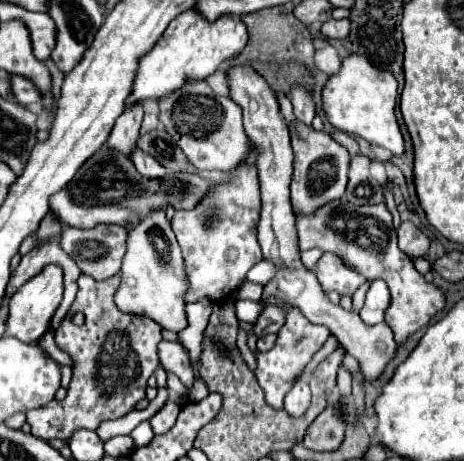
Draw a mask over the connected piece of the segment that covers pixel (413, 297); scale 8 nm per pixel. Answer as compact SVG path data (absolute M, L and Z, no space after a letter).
M338 200L320 208L316 216L298 216L296 228L302 252L310 248L332 252L364 278L382 278L388 284L392 304L386 310L384 322L392 328L396 342L404 342L410 334L426 326L438 310L444 308L444 294L434 284L426 282L424 276L414 268L412 260L400 252L392 216L384 202L376 206L352 206L346 200Z

